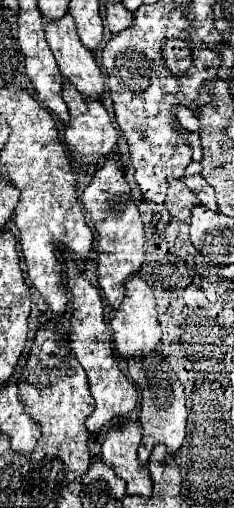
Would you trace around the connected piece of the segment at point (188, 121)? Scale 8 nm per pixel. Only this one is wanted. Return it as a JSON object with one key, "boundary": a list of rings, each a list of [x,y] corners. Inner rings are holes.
{"boundary":[[[177,107],[177,121],[179,121],[185,129],[189,129],[189,131],[193,131],[193,133],[199,133],[199,121],[197,121],[197,117],[195,117],[187,107]]]}

